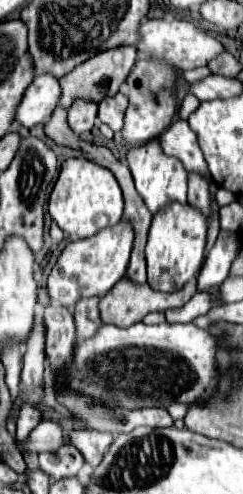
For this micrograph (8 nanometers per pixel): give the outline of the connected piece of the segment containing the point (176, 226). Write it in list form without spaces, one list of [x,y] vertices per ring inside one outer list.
[[[172,203],[166,209],[160,209],[152,217],[152,225],[148,231],[146,243],[146,261],[148,261],[148,285],[154,291],[172,293],[182,289],[186,281],[190,281],[202,265],[204,245],[206,245],[206,215],[188,205],[188,203]]]

